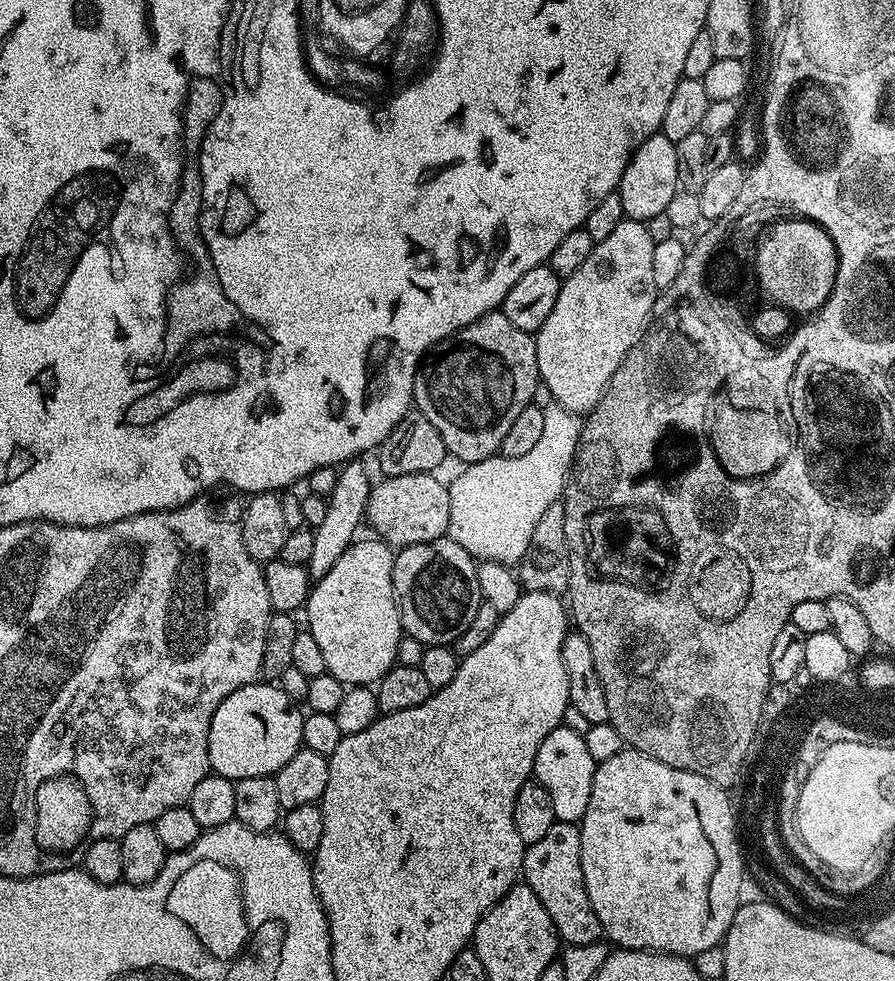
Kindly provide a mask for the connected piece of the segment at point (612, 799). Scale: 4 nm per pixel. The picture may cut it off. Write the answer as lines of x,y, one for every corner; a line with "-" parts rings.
635,750
614,754
614,758
596,766
594,786
590,790
590,806
586,806
586,814
578,822
582,838
582,878
586,882
590,906
594,906
594,914
598,914
600,931
616,948
643,948
646,952
667,952
670,956
697,958
703,952
710,951
715,944
717,947
727,936
734,914
741,905
738,890
746,870
744,860
740,857
742,845
732,836
732,819
723,792
721,785
702,778
702,774
666,766
644,752

